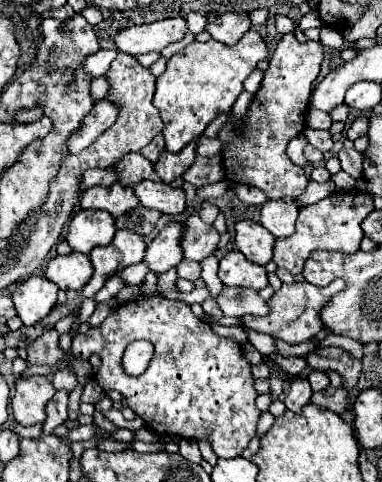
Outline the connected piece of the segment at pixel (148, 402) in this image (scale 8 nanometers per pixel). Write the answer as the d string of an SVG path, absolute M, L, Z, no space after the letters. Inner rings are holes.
M142 296L140 300L116 306L98 328L76 334L68 352L62 352L58 340L60 334L54 328L38 336L26 348L28 364L72 370L74 358L88 360L92 354L98 354L102 364L94 372L94 380L104 392L118 390L146 426L158 434L208 440L218 458L240 456L256 436L260 410L254 400L258 394L242 346L232 338L218 336L206 322L196 318L190 304L182 300ZM134 340L148 340L154 344L150 366L140 376L126 374L122 366L122 354Z

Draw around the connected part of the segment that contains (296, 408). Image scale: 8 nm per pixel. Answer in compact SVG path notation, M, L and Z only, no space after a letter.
M296 376L296 378L292 380L292 384L290 384L290 390L288 390L288 394L286 394L284 404L286 404L288 410L300 414L302 406L310 402L310 396L312 396L312 388L310 388L308 378Z

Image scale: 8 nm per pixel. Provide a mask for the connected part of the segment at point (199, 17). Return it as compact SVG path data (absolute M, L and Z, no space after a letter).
M190 12L188 16L186 16L186 22L188 22L188 30L190 32L194 32L194 34L198 34L198 32L202 32L204 30L204 26L206 26L206 16L204 14L198 14L198 12Z

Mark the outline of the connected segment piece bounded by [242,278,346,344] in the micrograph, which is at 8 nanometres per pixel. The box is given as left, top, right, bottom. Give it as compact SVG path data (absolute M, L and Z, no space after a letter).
M336 278L326 288L318 288L308 282L282 284L282 288L278 292L274 292L274 296L268 300L268 306L270 306L268 316L264 316L264 318L244 316L242 320L248 328L252 328L256 332L264 332L264 334L272 336L274 340L284 340L288 344L300 344L304 340L314 338L324 328L324 324L320 322L320 312L328 304L328 300L332 300L334 294L344 290L344 286L346 286L346 282L342 278Z

